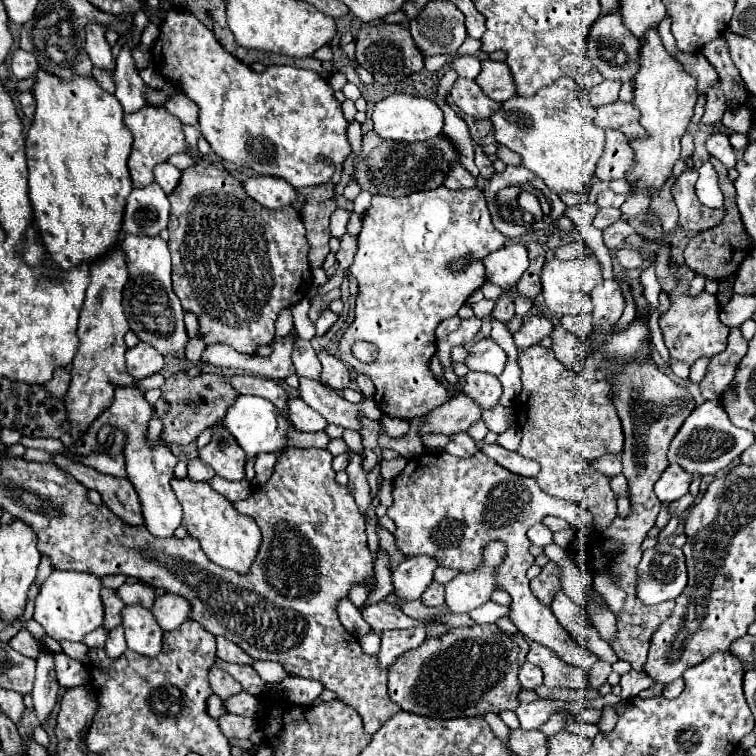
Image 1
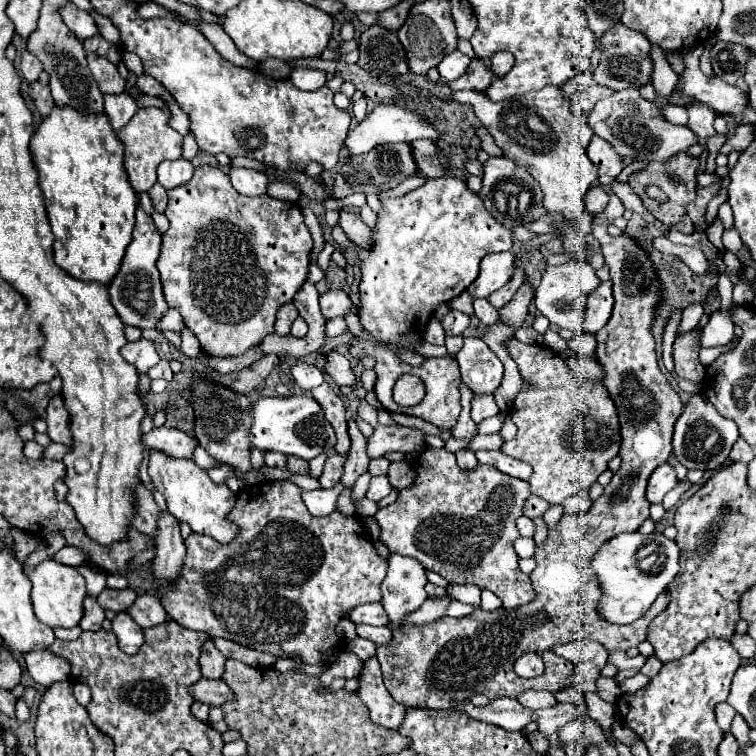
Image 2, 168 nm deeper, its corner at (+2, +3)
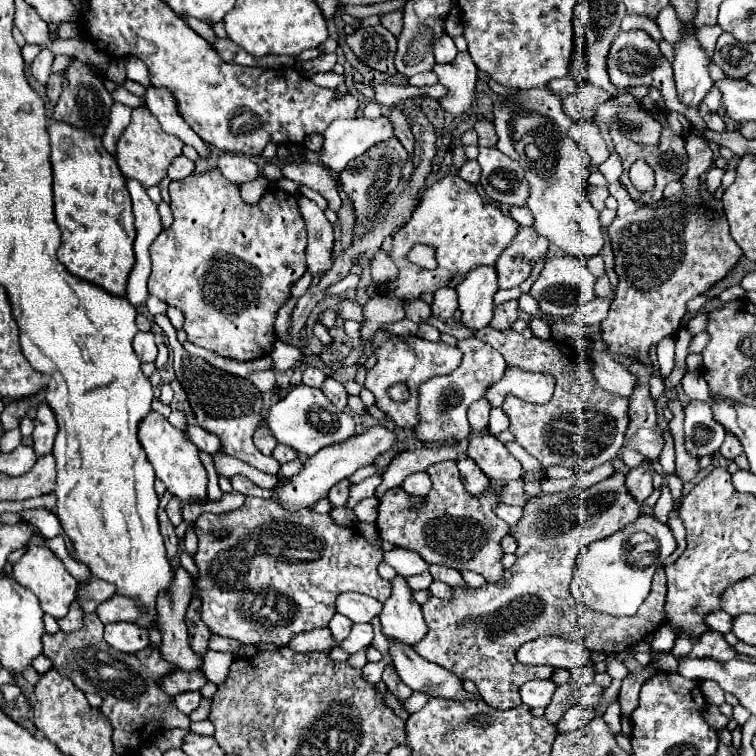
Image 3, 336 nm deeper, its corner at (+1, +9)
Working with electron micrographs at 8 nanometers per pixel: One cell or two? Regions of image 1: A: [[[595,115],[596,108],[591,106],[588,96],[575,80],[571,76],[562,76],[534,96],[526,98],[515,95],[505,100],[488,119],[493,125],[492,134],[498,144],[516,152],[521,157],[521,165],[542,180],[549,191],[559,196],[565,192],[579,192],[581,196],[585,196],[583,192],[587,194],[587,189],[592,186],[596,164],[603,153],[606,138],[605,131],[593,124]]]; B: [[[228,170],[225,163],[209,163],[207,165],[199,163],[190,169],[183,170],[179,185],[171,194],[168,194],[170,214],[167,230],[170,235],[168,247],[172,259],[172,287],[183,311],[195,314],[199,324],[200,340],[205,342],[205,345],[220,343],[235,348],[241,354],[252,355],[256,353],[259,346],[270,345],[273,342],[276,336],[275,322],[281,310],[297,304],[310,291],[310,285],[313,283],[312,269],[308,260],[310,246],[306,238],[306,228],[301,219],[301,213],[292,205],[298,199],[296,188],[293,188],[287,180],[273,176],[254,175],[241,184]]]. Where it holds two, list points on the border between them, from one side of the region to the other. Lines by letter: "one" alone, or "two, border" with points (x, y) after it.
A: one
B: two, border (242, 184), (241, 187), (249, 196), (269, 208), (291, 205)

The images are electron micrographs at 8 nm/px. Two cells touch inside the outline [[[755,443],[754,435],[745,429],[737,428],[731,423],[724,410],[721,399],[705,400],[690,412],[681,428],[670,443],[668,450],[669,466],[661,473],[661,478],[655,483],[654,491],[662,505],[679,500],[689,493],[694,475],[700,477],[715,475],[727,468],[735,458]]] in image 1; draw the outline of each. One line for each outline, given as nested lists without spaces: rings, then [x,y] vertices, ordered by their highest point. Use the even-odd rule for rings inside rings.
[[[721,399],[705,400],[690,412],[681,428],[678,428],[670,443],[668,460],[669,463],[681,466],[691,475],[715,475],[721,470],[725,471],[735,458],[740,458],[741,453],[754,443],[754,435],[731,423]]]
[[[670,463],[667,469],[661,473],[661,478],[655,483],[654,491],[662,505],[679,500],[681,496],[689,493],[694,475],[685,472],[681,466]]]

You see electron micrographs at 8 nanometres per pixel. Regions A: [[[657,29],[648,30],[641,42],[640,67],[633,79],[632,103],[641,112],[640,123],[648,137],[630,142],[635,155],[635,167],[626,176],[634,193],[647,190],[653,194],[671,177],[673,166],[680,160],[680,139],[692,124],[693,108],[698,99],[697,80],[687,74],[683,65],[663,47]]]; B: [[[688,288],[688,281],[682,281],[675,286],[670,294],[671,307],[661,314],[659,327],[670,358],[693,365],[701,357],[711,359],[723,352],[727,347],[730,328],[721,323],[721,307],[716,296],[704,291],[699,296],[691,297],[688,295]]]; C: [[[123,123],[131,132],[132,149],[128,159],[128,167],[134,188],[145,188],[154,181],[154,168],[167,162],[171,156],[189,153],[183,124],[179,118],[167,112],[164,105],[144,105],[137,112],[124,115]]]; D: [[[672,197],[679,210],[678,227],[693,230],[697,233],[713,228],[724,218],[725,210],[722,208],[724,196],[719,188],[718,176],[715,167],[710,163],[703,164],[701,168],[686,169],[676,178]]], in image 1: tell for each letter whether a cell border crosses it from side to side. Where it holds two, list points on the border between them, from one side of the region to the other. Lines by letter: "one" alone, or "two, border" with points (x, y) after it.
A: one
B: one
C: one
D: two, border (698, 170), (694, 182), (694, 193), (697, 198), (708, 207), (721, 208)

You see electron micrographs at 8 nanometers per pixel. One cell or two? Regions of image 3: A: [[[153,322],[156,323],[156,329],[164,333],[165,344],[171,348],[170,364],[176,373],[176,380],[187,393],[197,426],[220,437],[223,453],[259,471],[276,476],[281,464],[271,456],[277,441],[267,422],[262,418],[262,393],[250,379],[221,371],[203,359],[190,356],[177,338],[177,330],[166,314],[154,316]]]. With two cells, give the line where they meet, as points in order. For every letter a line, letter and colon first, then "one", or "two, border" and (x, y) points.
A: two, border (263, 419), (253, 431), (252, 441), (265, 455), (270, 456)

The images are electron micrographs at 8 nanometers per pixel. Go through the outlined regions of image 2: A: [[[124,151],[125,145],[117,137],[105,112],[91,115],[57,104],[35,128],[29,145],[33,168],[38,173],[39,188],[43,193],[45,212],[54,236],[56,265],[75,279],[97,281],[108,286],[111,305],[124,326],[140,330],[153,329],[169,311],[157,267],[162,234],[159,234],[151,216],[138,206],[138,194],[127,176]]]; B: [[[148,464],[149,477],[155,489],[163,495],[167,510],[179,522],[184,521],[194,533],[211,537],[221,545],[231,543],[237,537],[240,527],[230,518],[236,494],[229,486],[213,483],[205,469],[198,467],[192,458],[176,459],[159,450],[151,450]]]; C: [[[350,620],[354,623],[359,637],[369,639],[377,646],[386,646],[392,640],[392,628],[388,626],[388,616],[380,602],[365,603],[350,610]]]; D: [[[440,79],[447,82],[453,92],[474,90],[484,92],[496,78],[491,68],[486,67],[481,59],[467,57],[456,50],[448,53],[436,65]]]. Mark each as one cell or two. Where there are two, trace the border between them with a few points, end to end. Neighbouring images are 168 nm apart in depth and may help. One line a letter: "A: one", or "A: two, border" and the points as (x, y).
A: two, border (138, 206), (135, 209), (131, 240), (109, 285)
B: one
C: two, border (354, 624), (365, 623), (387, 626)
D: two, border (472, 60), (466, 71), (455, 80), (447, 82)

